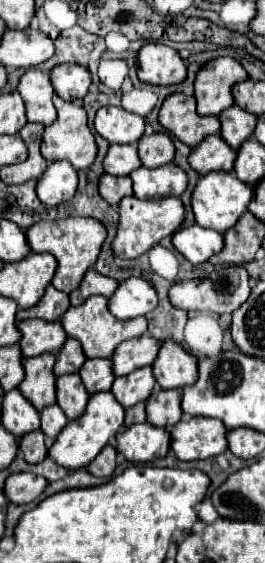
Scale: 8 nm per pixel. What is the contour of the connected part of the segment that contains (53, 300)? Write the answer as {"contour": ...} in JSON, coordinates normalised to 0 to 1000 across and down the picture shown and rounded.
{"contour":[[[189,506],[189,513],[174,513],[174,520],[166,520],[166,528],[143,542],[128,542],[106,552],[98,549],[68,552],[68,570],[121,567],[121,563],[151,563],[151,567],[174,567],[174,570],[211,570],[249,556],[257,545],[264,545],[257,524]]]}

